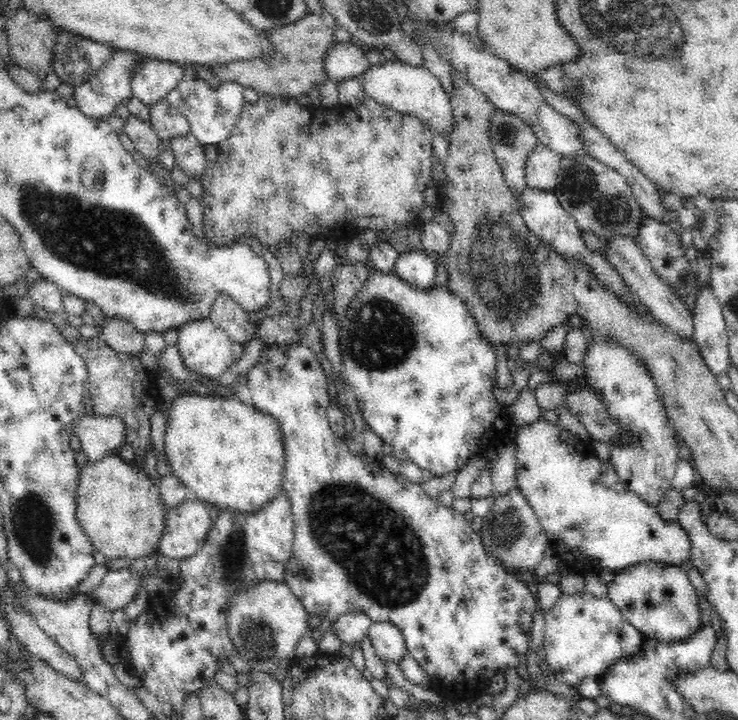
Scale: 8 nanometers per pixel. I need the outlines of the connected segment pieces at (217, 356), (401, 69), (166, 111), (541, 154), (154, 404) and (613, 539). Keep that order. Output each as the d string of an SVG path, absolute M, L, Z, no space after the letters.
M210 319L185 324L178 330L178 351L188 371L220 378L234 360L234 342Z
M388 59L385 64L374 66L372 70L363 74L365 96L371 96L392 108L413 114L420 119L433 135L444 136L451 143L451 136L455 133L456 121L450 100L450 93L446 92L441 78L424 66L403 64L400 60Z
M166 98L159 100L151 108L151 128L159 132L162 140L172 140L191 133L190 121L177 109L175 109Z
M542 143L528 157L525 179L530 189L552 191L557 183L557 174L562 157Z
M101 338L74 341L74 346L76 346L76 353L80 353L89 366L89 383L86 392L88 414L118 416L126 421L129 426L129 442L137 454L130 463L142 465L141 459L151 438L151 415L163 402L158 389L161 383L158 375L147 369L140 357L129 357L115 352Z
M544 418L519 428L515 436L518 465L517 485L523 489L549 538L548 546L568 570L579 575L610 568L618 572L640 560L686 562L694 560L691 533L678 521L664 520L655 505L628 491L612 463L596 456L590 441L583 441Z

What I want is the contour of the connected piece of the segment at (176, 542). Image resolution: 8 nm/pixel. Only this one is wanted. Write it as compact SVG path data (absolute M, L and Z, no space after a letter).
M193 497L171 507L159 554L180 560L196 553L212 526L209 513L206 503Z

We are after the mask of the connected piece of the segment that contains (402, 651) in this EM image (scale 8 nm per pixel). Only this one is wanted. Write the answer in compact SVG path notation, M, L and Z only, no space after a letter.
M376 622L370 627L368 638L382 662L398 664L409 655L406 635L393 622Z

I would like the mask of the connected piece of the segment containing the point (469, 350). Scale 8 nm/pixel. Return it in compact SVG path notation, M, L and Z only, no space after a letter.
M377 270L340 321L341 374L356 396L363 428L390 444L396 458L410 460L420 470L428 470L438 478L458 474L473 456L500 446L500 440L502 446L510 442L510 406L496 398L496 345L488 341L483 325L475 318L464 300L448 288L422 291L412 288L400 276Z

